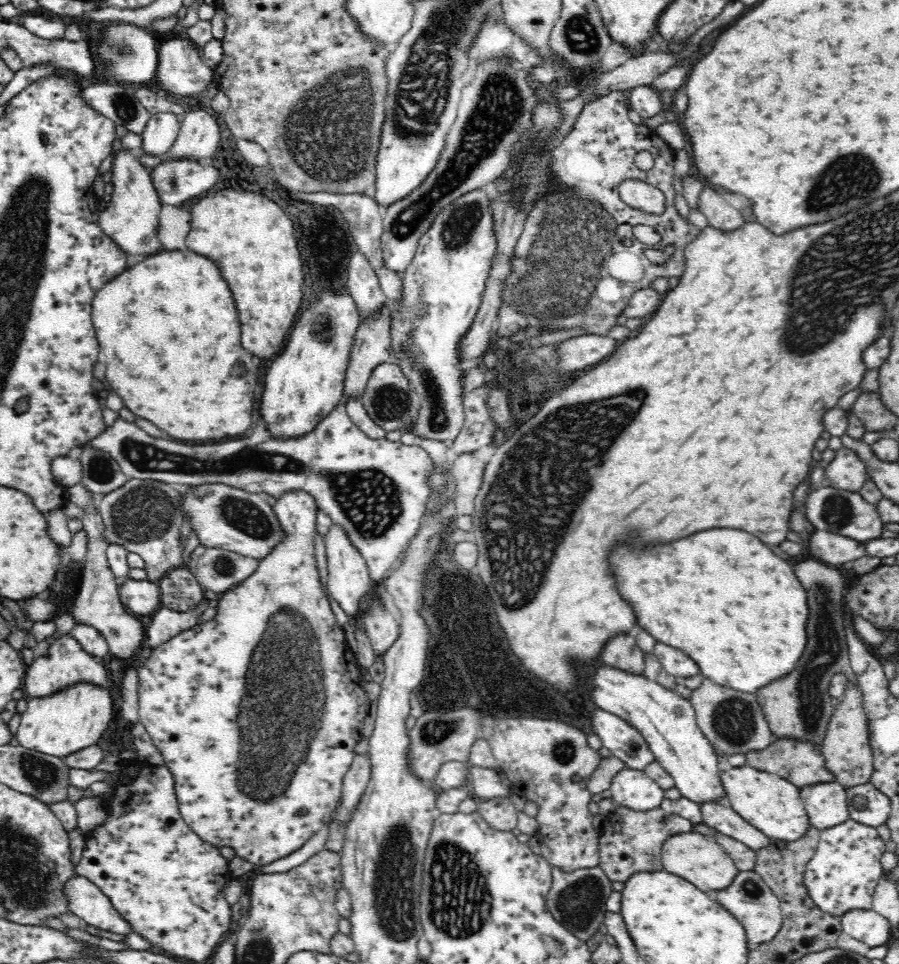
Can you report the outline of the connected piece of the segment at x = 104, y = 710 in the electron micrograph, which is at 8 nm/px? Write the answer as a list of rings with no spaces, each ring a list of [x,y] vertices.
[[[76,684],[70,686],[58,694],[52,694],[48,698],[27,698],[27,709],[21,714],[20,726],[16,732],[18,744],[28,750],[35,750],[54,758],[68,758],[70,754],[76,754],[88,746],[96,744],[100,736],[104,734],[112,716],[112,698],[106,688],[98,688],[91,684]]]

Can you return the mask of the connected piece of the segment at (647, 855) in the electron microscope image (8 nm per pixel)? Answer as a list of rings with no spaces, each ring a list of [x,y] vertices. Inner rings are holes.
[[[620,805],[614,812],[604,816],[600,832],[599,868],[612,882],[626,882],[638,872],[662,872],[661,850],[664,842],[676,834],[693,831],[694,823],[687,818],[666,813],[661,807],[652,810],[637,811]]]

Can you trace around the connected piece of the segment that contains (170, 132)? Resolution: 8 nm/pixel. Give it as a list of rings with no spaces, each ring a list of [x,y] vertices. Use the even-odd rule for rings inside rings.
[[[171,112],[153,114],[141,135],[142,147],[138,153],[154,158],[164,157],[178,137],[180,119],[180,116],[174,116]]]

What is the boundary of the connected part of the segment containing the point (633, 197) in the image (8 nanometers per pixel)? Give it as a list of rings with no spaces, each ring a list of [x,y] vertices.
[[[622,182],[619,186],[620,197],[628,205],[659,215],[665,209],[665,196],[658,187],[644,182]]]

